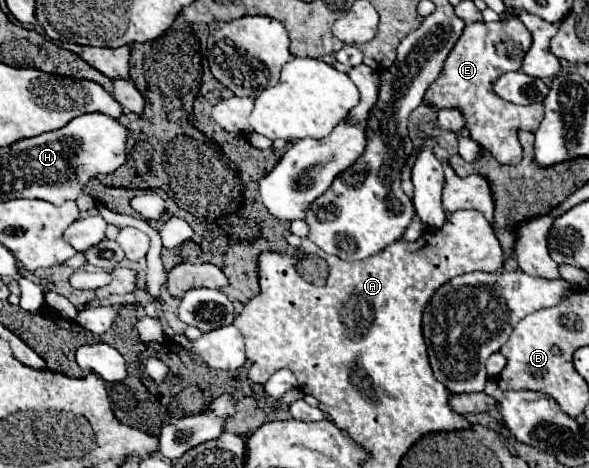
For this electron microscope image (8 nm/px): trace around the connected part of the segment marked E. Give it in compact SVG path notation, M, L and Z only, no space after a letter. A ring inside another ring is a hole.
M519 18L499 20L499 22L473 22L467 24L461 38L449 52L443 72L427 88L423 104L435 110L459 108L465 118L465 130L479 146L487 148L497 162L501 164L519 164L521 162L521 144L517 142L517 132L527 130L535 132L543 118L543 105L533 103L517 105L495 96L491 88L491 66L507 72L519 70L525 52L531 46L531 34Z

